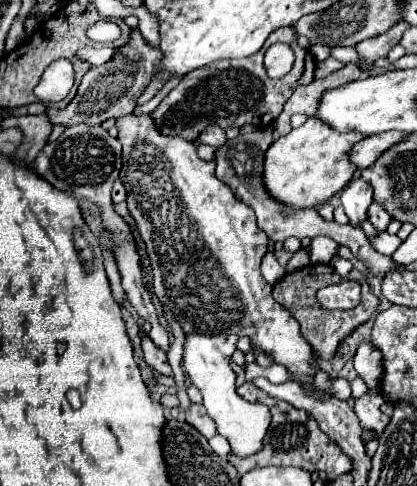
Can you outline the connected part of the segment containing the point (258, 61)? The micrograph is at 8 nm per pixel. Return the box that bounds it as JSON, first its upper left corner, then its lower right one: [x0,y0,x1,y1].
[152,27,316,141]

